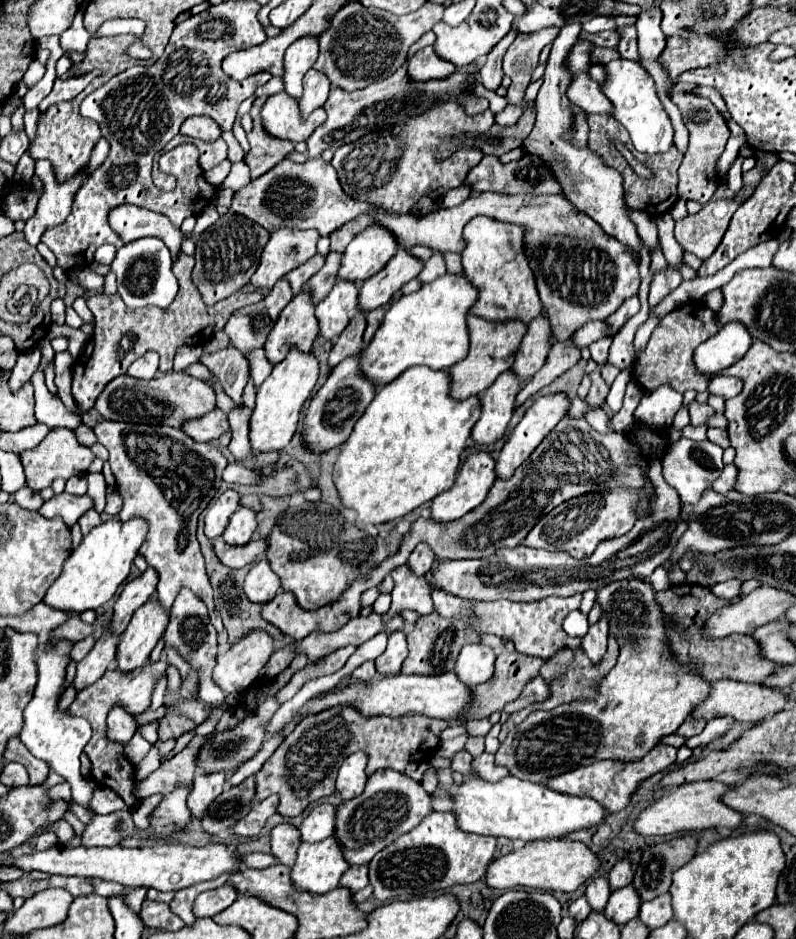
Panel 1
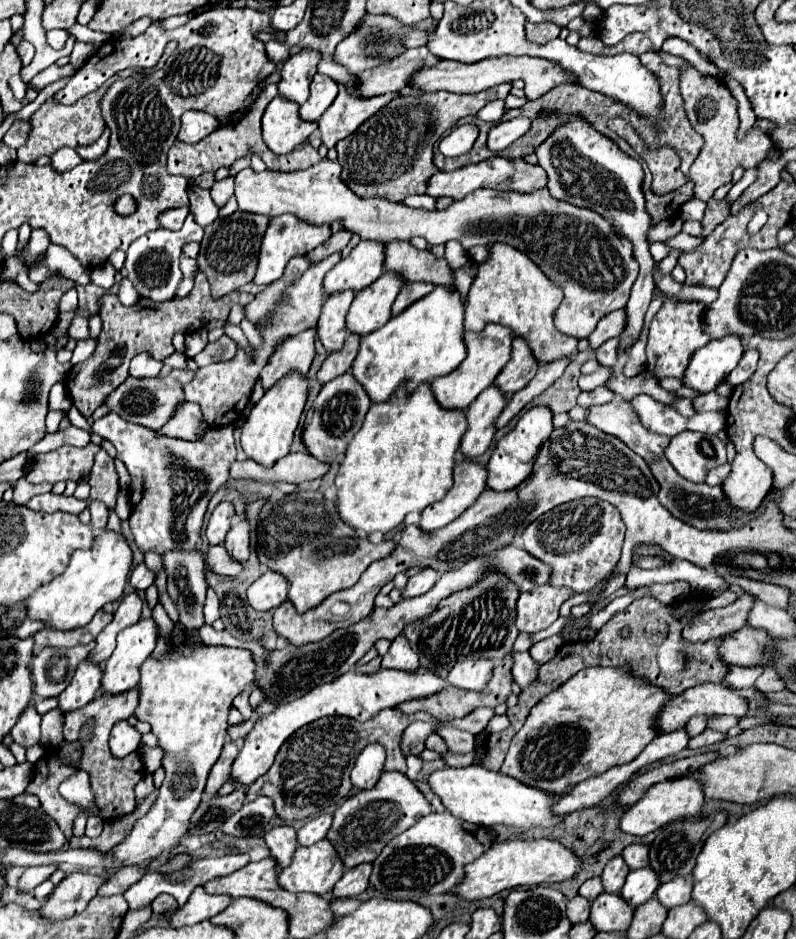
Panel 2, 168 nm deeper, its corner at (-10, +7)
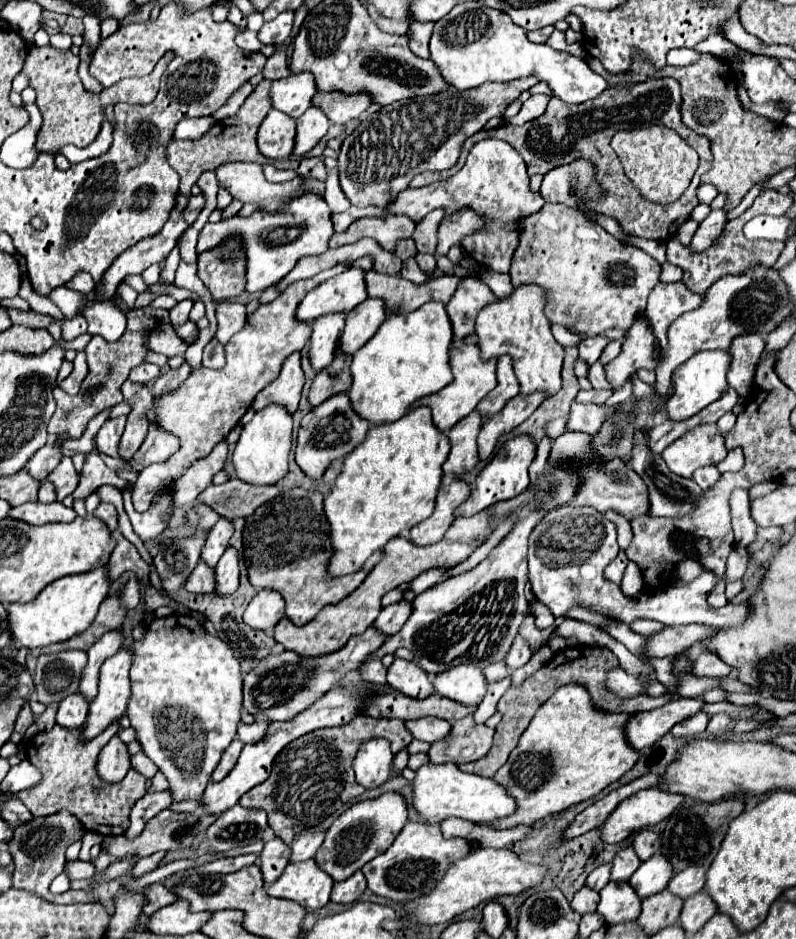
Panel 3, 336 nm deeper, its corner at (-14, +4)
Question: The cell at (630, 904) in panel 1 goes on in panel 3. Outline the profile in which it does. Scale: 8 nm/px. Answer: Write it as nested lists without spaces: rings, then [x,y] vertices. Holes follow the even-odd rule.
[[[655,853],[651,859],[641,863],[641,867],[631,875],[629,883],[637,891],[637,895],[645,899],[649,895],[663,891],[671,877],[673,877],[671,863],[661,853]]]

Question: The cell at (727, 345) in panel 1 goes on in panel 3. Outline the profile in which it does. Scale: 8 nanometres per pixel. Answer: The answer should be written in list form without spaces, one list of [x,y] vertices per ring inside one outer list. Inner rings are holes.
[[[701,351],[687,359],[675,373],[673,373],[673,393],[665,401],[665,415],[669,421],[681,421],[689,419],[701,409],[705,409],[709,403],[719,399],[723,391],[729,387],[725,375],[729,371],[729,353],[725,351]]]

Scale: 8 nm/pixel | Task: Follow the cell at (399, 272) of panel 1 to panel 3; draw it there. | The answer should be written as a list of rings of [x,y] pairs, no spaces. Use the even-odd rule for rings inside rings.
[[[365,299],[355,307],[355,311],[349,311],[345,317],[345,329],[339,339],[339,351],[345,355],[353,355],[359,351],[381,327],[385,321],[385,305],[383,299]]]

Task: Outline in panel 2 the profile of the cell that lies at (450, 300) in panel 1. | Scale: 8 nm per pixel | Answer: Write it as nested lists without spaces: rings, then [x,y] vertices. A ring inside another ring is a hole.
[[[435,286],[433,292],[407,306],[385,326],[363,336],[351,372],[363,388],[367,388],[371,400],[387,400],[405,380],[409,380],[409,388],[415,388],[421,382],[453,372],[467,356],[463,342],[463,312],[465,302],[461,300],[459,290]]]

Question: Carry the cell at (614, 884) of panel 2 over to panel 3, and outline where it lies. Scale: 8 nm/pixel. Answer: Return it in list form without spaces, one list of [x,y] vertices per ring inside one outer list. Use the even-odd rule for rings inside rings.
[[[623,847],[615,859],[613,859],[613,869],[611,869],[611,879],[621,883],[621,881],[629,881],[629,877],[633,875],[633,871],[639,867],[639,857],[635,855],[633,847]]]

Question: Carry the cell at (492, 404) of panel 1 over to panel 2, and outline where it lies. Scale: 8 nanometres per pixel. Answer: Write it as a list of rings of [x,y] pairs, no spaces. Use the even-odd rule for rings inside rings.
[[[491,384],[479,394],[475,404],[467,408],[469,428],[461,440],[461,452],[467,458],[477,458],[491,446],[497,432],[495,420],[503,412],[503,404],[507,404],[507,400],[507,394],[503,394],[501,388]]]

